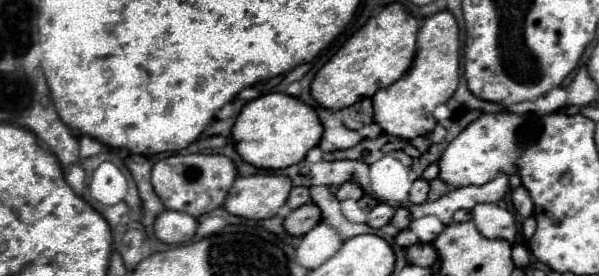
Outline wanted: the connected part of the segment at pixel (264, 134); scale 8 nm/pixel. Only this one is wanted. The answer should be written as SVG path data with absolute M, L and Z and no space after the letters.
M269 93L249 101L241 109L233 127L237 153L243 157L243 161L263 169L285 169L303 161L307 151L321 141L321 135L323 125L317 111L287 93Z

